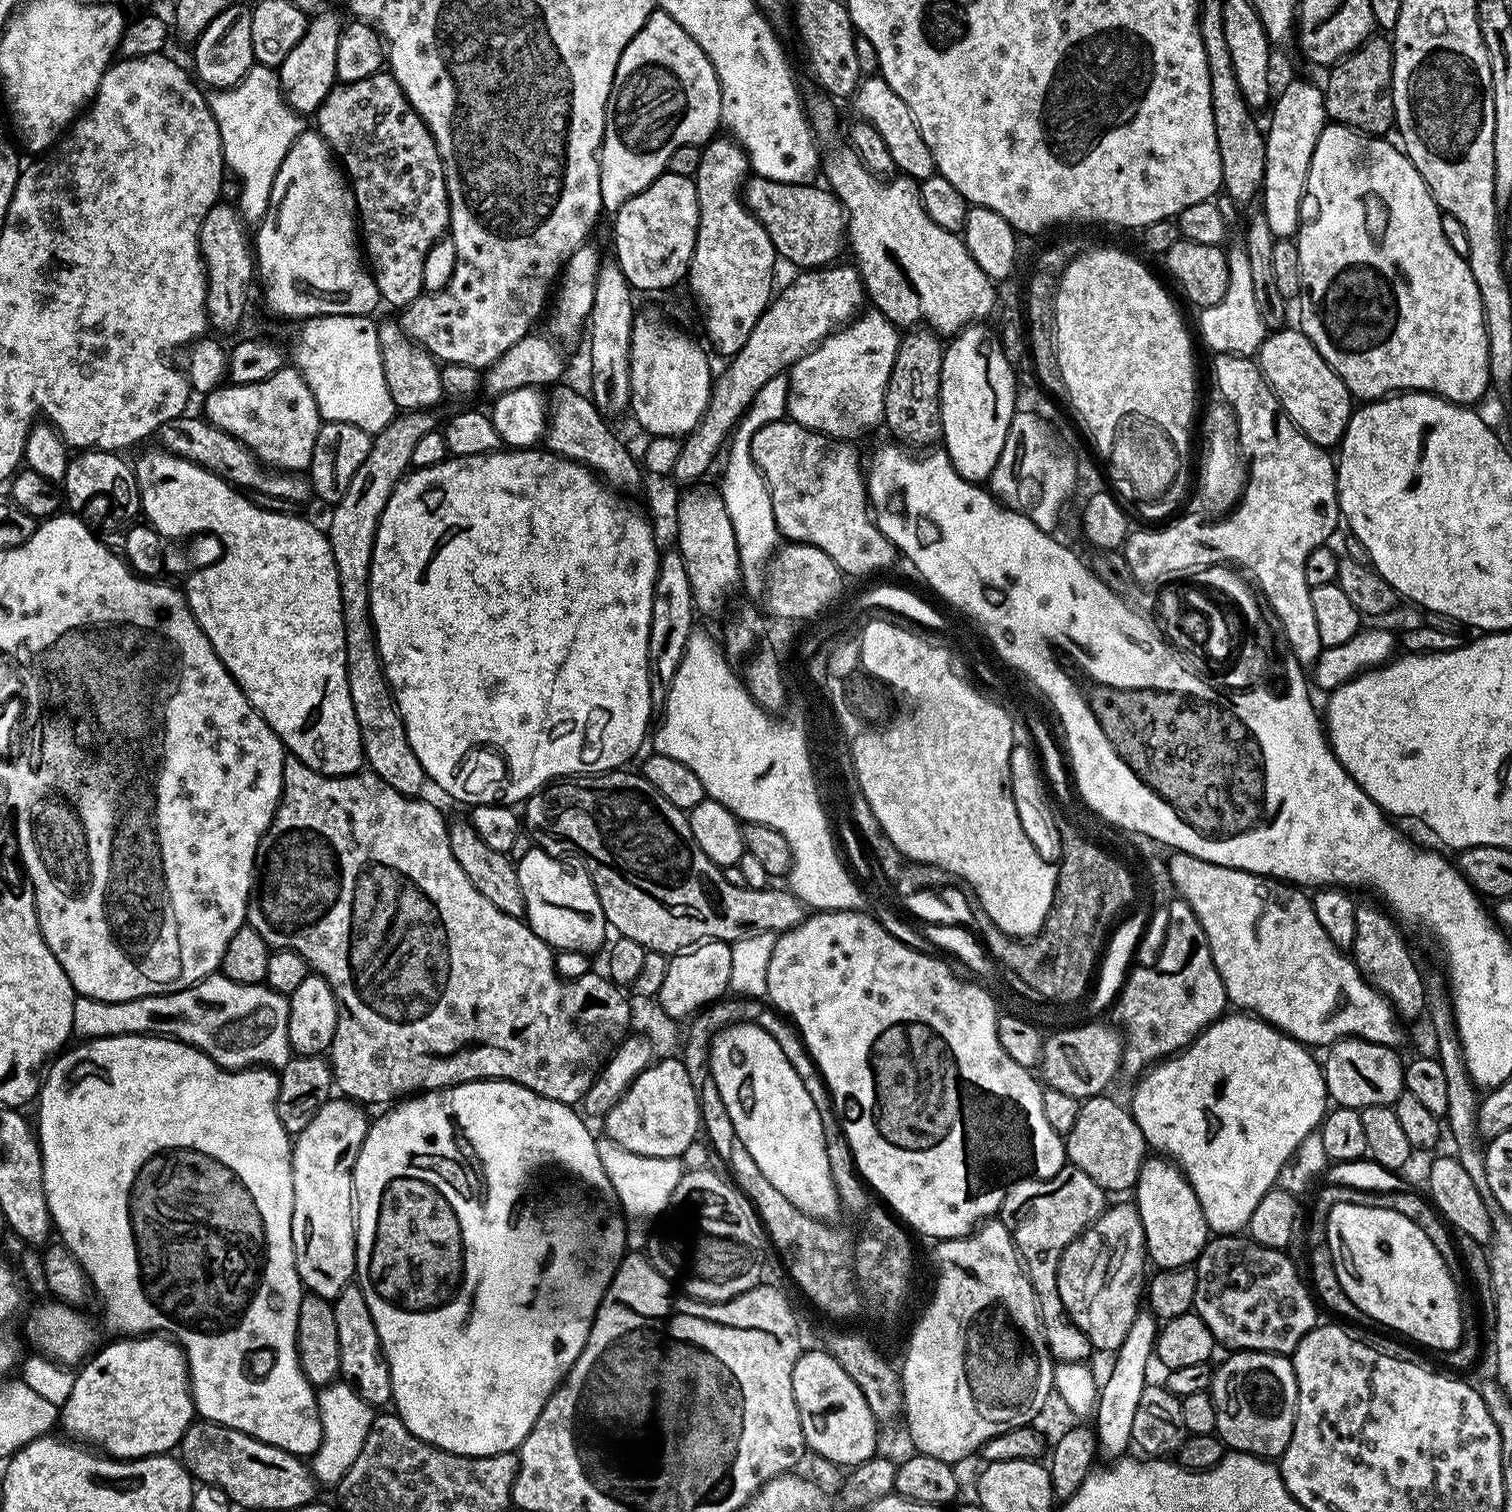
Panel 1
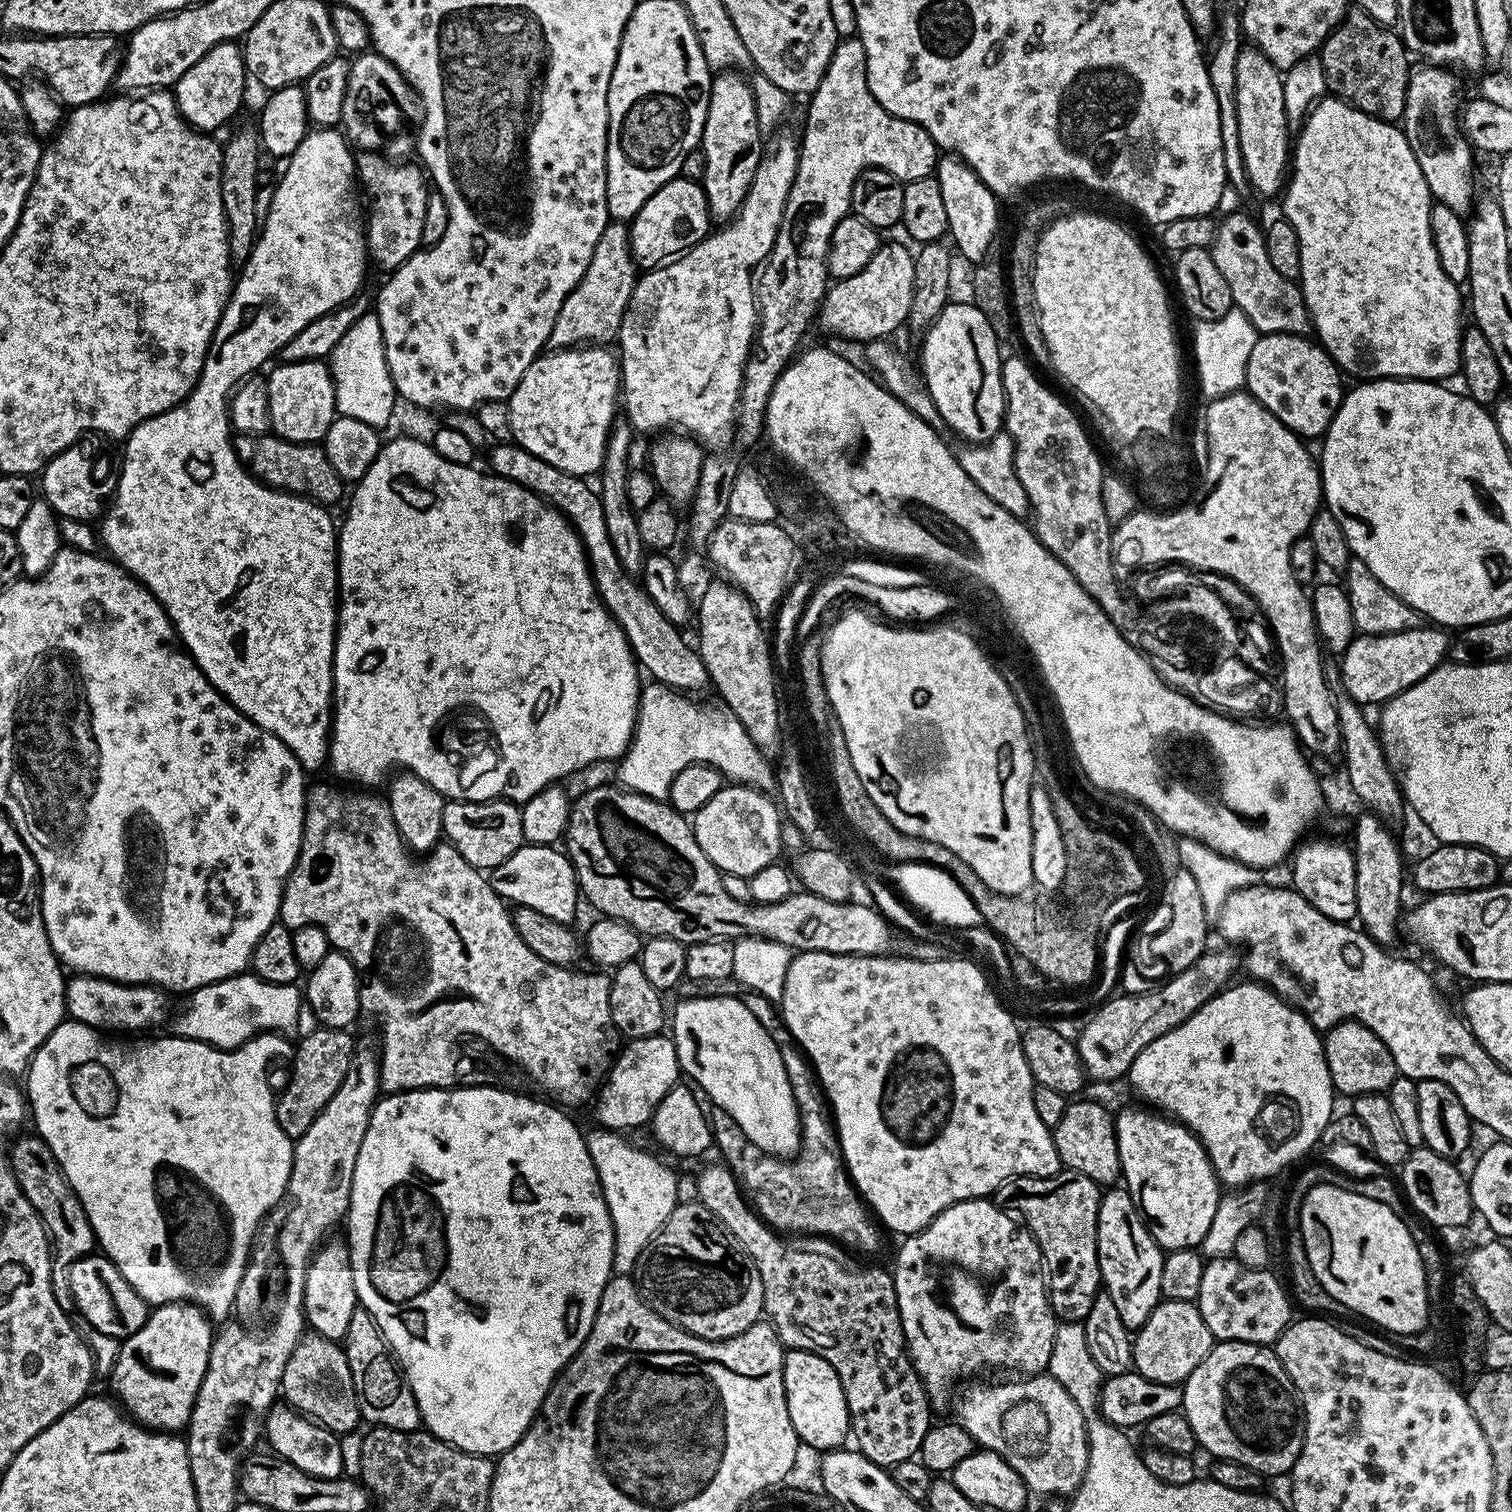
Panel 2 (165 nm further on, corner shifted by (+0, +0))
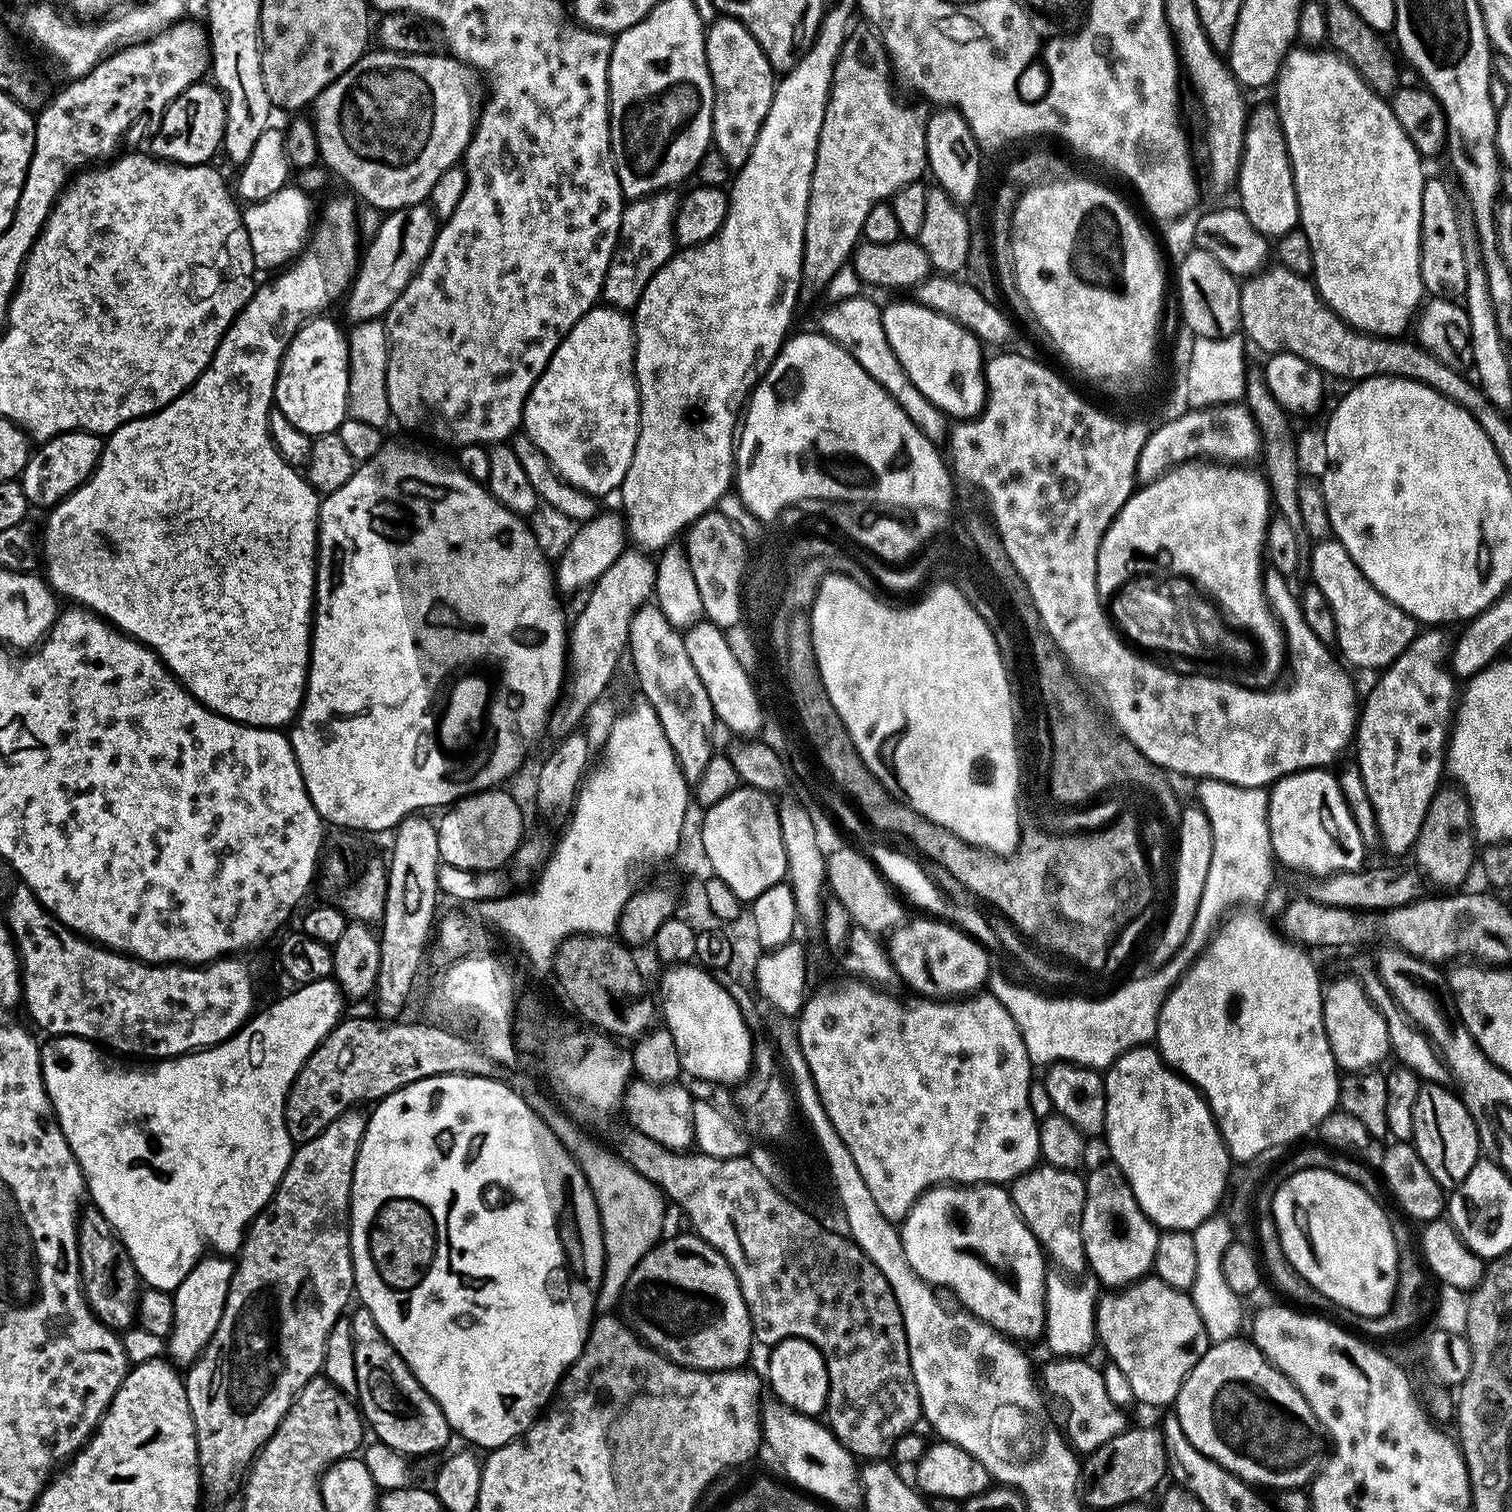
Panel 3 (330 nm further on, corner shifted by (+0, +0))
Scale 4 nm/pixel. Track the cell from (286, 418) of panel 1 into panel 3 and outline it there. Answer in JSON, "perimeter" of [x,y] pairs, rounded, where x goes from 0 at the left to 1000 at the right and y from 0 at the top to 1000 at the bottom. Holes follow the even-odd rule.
{"perimeter":[[[212,208],[206,212],[202,212],[201,215],[193,222],[193,225],[190,227],[190,231],[188,232],[188,235],[185,237],[185,244],[183,248],[183,261],[181,263],[182,272],[189,274],[189,276],[192,276],[192,279],[194,279],[194,282],[198,286],[201,286],[202,288],[207,290],[223,285],[225,282],[225,280],[231,277],[231,275],[230,271],[230,223],[228,218],[225,218],[221,212],[216,212],[216,210],[216,208]]]}

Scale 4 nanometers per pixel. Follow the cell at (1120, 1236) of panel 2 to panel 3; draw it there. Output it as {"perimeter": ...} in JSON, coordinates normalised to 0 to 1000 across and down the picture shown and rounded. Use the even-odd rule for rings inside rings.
{"perimeter":[[[735,769],[726,771],[717,780],[717,793],[716,821],[718,824],[720,839],[726,844],[724,846],[728,850],[730,849],[733,851],[731,853],[733,853],[745,852],[747,849],[756,847],[762,841],[763,827],[766,827],[767,815],[765,810],[760,807],[759,804],[753,798],[753,795],[750,792],[750,787],[747,787],[747,782],[742,776],[741,772]]]}

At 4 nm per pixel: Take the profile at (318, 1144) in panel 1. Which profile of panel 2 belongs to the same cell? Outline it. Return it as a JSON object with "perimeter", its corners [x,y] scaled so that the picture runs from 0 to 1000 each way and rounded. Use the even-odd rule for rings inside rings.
{"perimeter":[[[227,819],[220,820],[209,826],[202,843],[201,872],[203,878],[213,882],[213,885],[227,887],[229,880],[231,880],[231,871],[237,864],[234,853],[234,840],[230,831],[230,823]]]}

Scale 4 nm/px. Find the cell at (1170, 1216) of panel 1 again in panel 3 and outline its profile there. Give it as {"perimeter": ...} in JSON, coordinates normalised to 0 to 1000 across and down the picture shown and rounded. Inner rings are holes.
{"perimeter":[[[762,692],[743,696],[729,710],[731,739],[729,753],[733,753],[735,769],[739,770],[750,787],[750,792],[760,807],[767,813],[788,815],[805,801],[810,787],[813,785],[813,765],[807,752],[804,740],[796,724],[768,700]]]}

